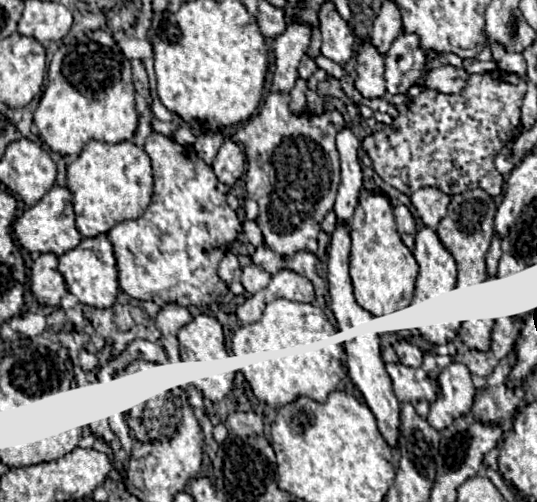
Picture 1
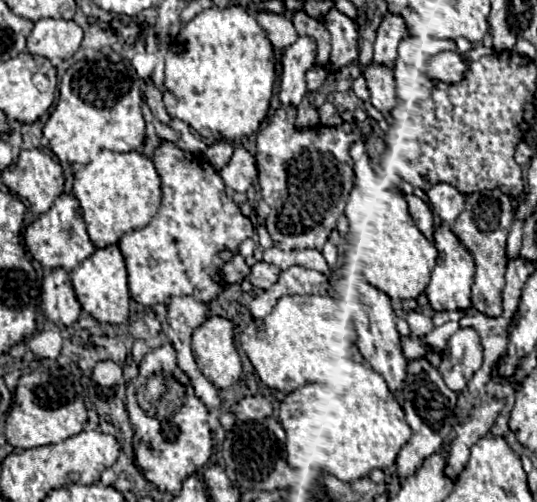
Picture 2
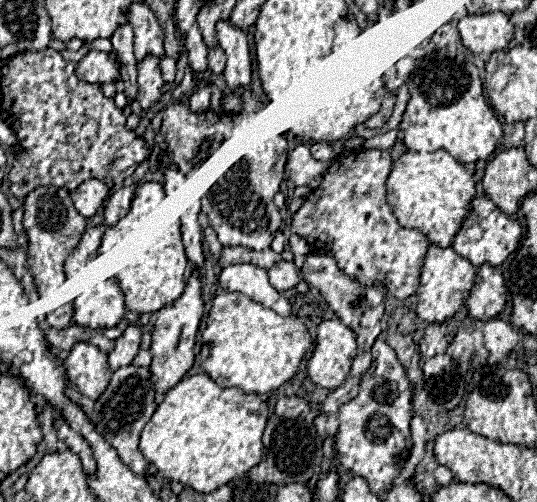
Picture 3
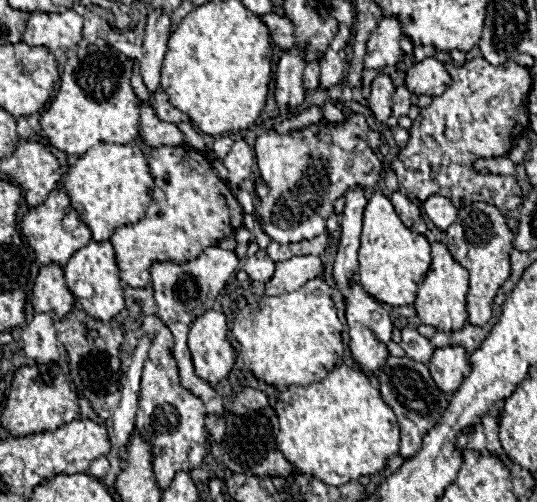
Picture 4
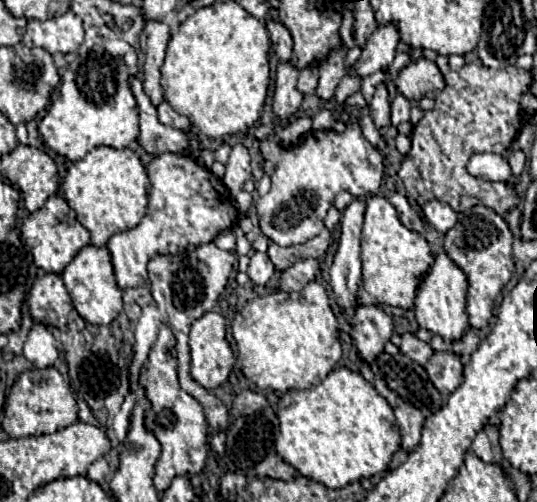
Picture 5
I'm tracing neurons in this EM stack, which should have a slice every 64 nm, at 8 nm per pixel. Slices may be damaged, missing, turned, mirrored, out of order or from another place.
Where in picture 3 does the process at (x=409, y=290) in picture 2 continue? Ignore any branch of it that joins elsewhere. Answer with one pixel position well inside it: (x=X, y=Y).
(x=150, y=268)

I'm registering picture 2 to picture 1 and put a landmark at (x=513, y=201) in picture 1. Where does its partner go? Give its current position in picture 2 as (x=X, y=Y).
(x=531, y=196)

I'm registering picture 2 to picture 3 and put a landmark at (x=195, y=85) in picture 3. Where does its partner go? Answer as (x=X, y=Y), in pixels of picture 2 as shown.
(x=336, y=106)

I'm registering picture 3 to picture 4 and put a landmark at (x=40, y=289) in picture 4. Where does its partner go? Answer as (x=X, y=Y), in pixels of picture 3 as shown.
(x=500, y=296)

